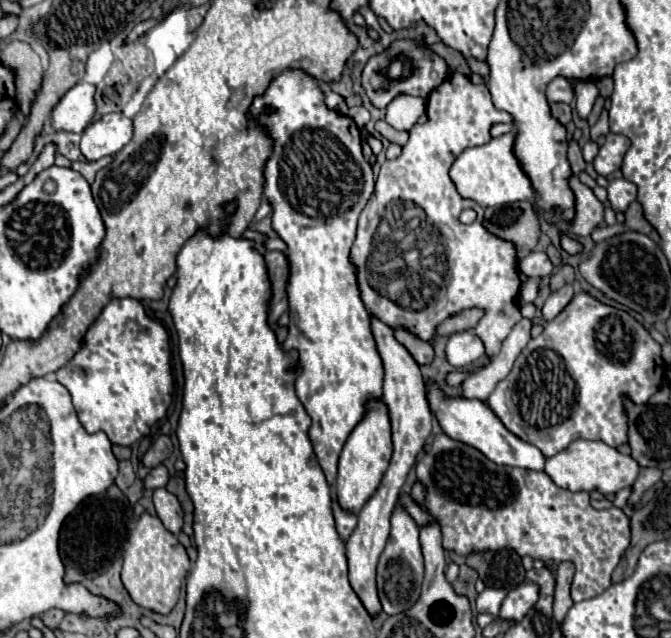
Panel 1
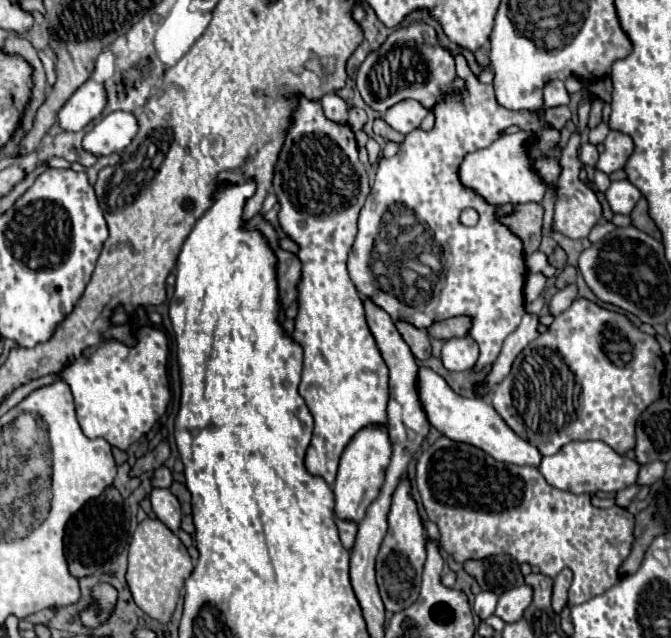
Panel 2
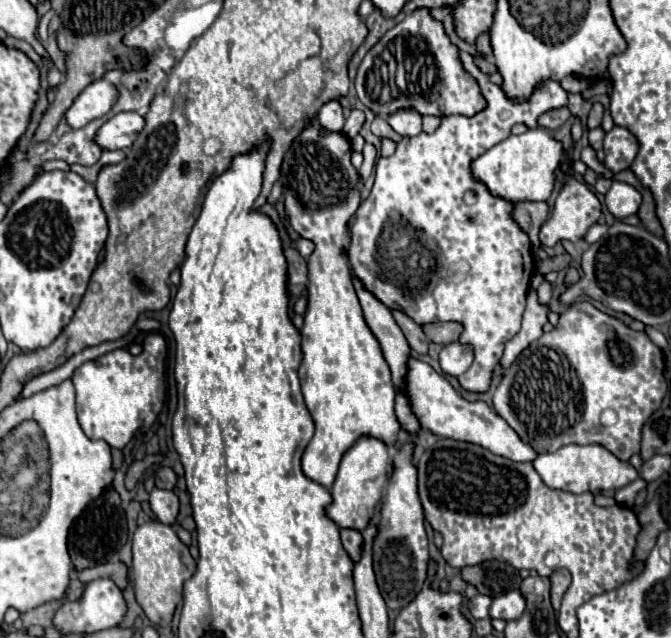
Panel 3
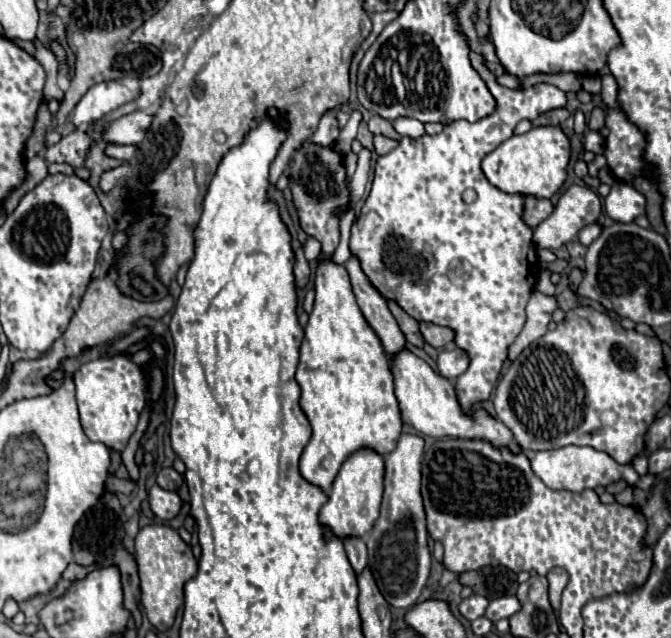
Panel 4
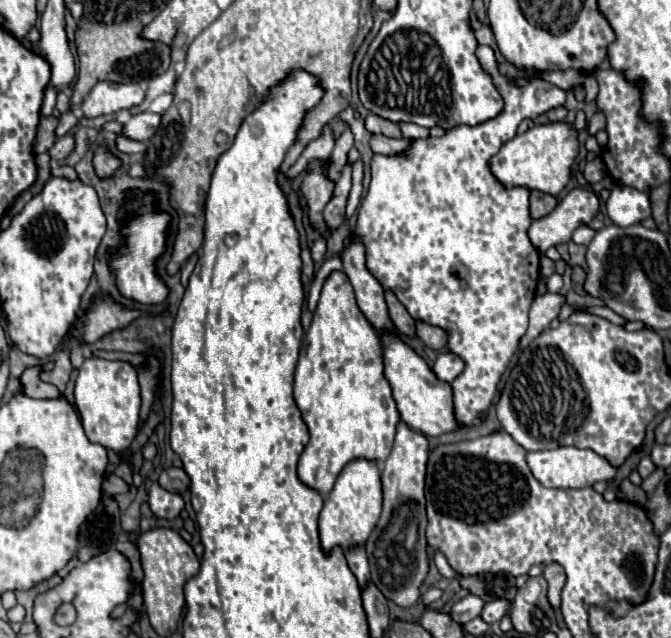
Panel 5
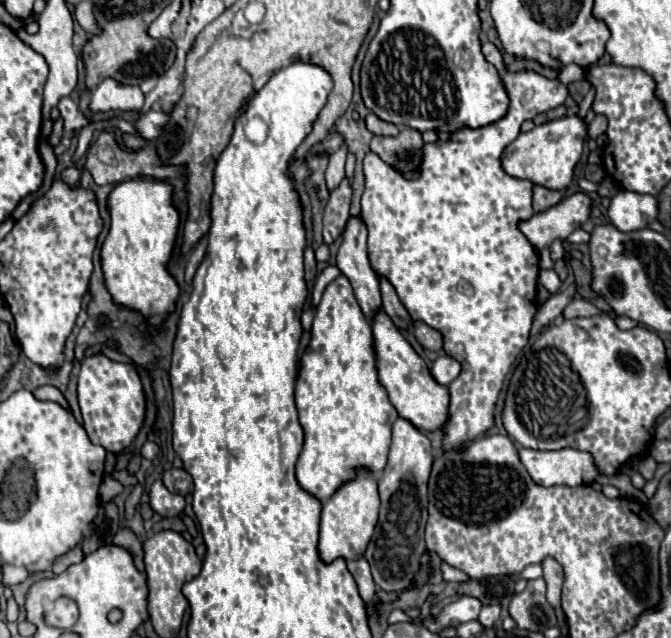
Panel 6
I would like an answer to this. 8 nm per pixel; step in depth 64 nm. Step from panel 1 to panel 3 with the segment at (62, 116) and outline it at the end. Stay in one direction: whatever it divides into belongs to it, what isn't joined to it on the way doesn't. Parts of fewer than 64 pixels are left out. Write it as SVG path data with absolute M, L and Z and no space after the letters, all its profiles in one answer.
M102 78L94 80L78 94L78 98L66 110L64 120L74 130L84 128L94 118L104 116L112 108L114 100L116 100L116 88Z

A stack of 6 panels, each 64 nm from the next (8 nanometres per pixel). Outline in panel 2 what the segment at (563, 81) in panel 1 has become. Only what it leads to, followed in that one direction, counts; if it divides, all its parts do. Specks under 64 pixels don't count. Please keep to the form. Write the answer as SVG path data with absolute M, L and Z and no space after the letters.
M552 80L544 86L544 108L568 104L568 102L570 102L570 94L562 80Z

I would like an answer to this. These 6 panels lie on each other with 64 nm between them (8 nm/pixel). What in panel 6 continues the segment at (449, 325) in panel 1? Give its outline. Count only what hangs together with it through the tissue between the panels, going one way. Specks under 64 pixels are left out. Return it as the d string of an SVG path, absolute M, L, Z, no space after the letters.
M414 322L414 336L428 350L434 350L434 352L442 350L442 334L424 322Z

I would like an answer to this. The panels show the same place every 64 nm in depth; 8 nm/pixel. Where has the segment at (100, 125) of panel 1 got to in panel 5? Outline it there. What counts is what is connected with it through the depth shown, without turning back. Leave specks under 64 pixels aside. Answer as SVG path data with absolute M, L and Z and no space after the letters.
M142 112L142 114L130 116L130 120L122 124L120 136L132 138L138 142L146 142L152 136L152 132L158 128L158 124L160 124L160 114Z

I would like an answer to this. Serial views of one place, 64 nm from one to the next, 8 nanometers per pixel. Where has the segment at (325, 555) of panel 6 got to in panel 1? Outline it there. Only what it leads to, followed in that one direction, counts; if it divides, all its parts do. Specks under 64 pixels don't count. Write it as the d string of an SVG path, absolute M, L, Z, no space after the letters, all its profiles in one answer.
M370 398L366 402L364 418L350 432L350 436L342 448L342 454L340 454L340 462L338 462L336 494L338 494L338 502L344 510L358 512L366 504L366 500L378 488L378 484L388 468L390 456L392 456L392 430L390 430L388 408L382 398Z

